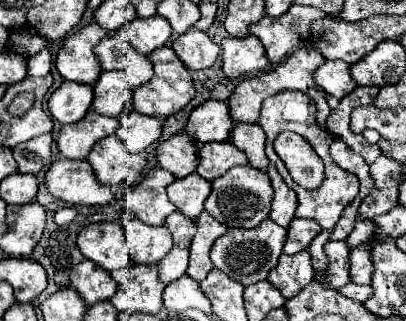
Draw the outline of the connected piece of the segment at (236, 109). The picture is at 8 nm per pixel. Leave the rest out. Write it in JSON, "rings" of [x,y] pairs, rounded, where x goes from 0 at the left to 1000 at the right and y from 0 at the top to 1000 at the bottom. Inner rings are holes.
{"rings":[[[734,153],[724,159],[695,202],[685,202],[675,221],[650,221],[631,240],[611,240],[601,246],[581,277],[576,290],[567,296],[562,308],[562,327],[567,327],[567,364],[576,383],[631,383],[635,377],[635,358],[640,358],[640,333],[650,321],[655,302],[670,302],[690,283],[744,283],[754,290],[783,333],[783,352],[788,352],[788,389],[803,396],[803,364],[813,352],[813,333],[803,321],[803,296],[788,271],[778,271],[768,234],[778,221],[778,209],[788,209],[803,184],[778,159],[778,153]]]}

